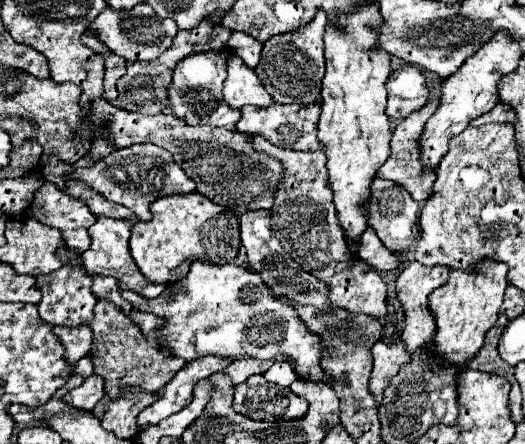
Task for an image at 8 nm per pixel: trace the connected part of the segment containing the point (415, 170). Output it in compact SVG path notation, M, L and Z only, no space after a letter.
M432 98L422 110L410 114L408 118L404 118L404 120L400 120L396 124L394 136L392 136L392 142L390 142L392 154L390 154L388 162L378 170L378 176L380 178L394 180L394 182L402 184L416 202L426 202L428 198L432 198L432 186L436 182L436 170L424 170L424 166L420 162L420 134L424 132L424 124L436 112L436 106L438 104L440 104L440 100L438 98Z

